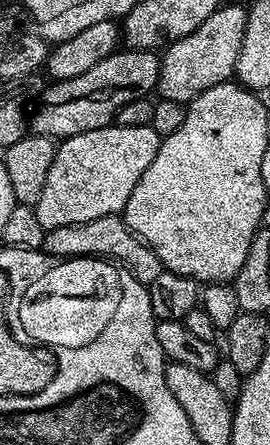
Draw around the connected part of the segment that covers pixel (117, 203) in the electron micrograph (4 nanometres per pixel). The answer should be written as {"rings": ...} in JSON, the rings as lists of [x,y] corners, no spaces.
{"rings":[[[151,124],[128,128],[108,126],[64,139],[55,149],[55,157],[52,166],[49,167],[49,176],[45,180],[45,190],[42,191],[40,201],[34,206],[41,226],[46,230],[57,226],[93,222],[93,218],[120,215],[125,202],[129,202],[129,194],[133,194],[133,186],[141,182],[141,174],[149,170],[149,162],[153,162],[159,149],[161,136],[153,129]]]}

